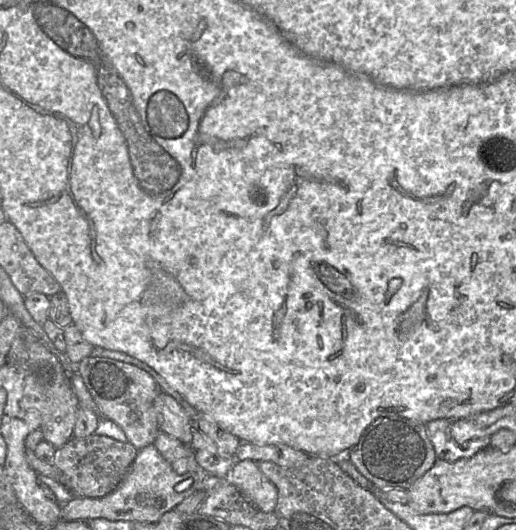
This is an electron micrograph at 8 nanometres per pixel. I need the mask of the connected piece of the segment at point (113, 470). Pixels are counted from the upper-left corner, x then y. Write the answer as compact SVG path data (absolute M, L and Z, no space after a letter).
M92 434L88 437L77 438L73 436L63 447L57 448L54 455L54 465L61 473L61 481L75 497L102 498L113 492L124 479L131 468L138 449L131 443L120 442L108 436Z

